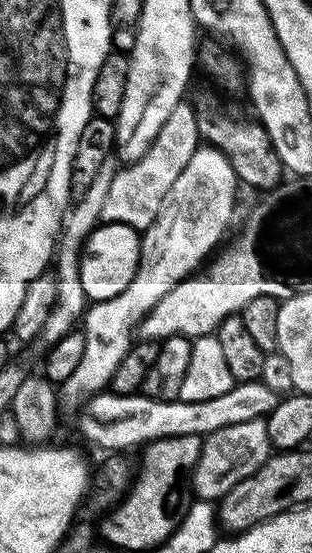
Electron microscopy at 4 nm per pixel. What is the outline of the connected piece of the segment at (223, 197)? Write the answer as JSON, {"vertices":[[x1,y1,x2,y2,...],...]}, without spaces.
{"vertices":[[198,146,197,152,187,163,187,169,183,169,183,173,175,177,175,185,167,189,167,197,163,197,163,205,159,205,155,221,144,228,141,256,131,285,127,285,127,289,115,297,94,302,85,311,83,358,75,373,71,373,71,377,67,377,67,381,59,387,59,399,64,406,66,403,69,407,80,408,91,396,100,395,112,384,115,369,119,369,119,361,127,357,135,342,135,328,145,314,163,296,171,293,175,285,190,278,198,270,196,267,201,262,204,264,222,246,221,238,233,219,237,187,239,180,235,169,229,164,229,158,216,147]]}

